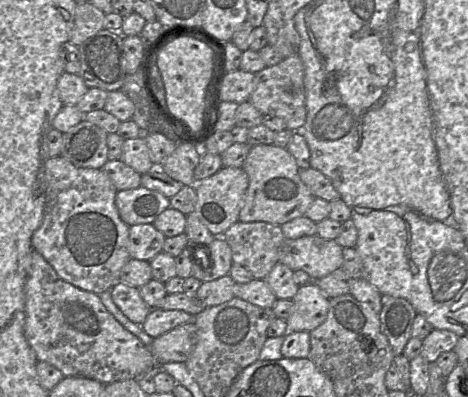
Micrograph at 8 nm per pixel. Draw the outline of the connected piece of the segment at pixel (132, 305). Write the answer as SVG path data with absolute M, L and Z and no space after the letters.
M119 282L112 287L111 296L130 321L142 325L152 308L142 299L139 288Z

